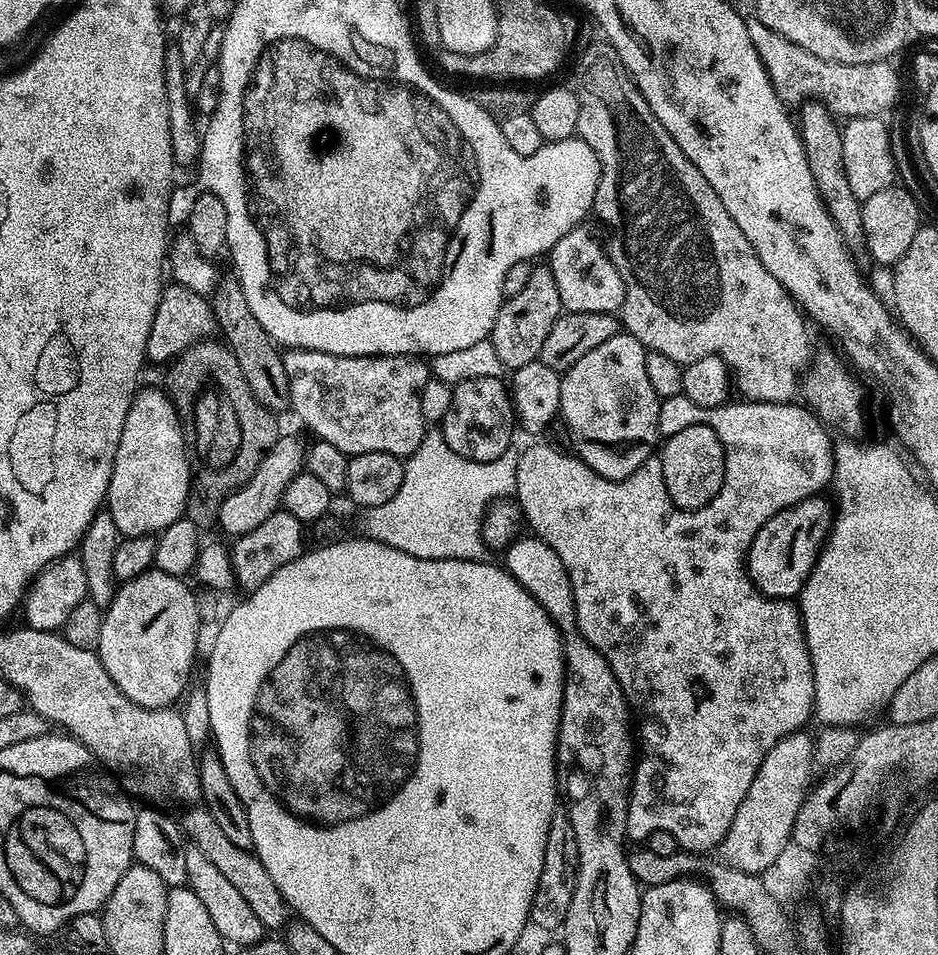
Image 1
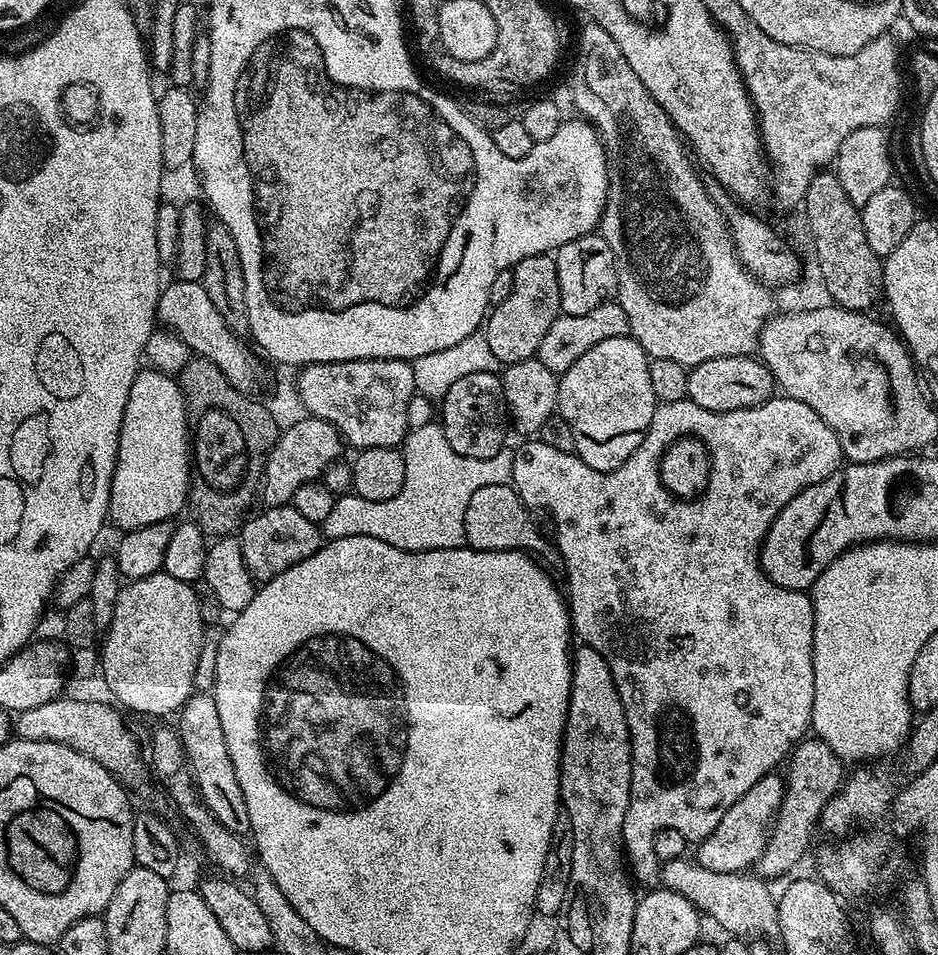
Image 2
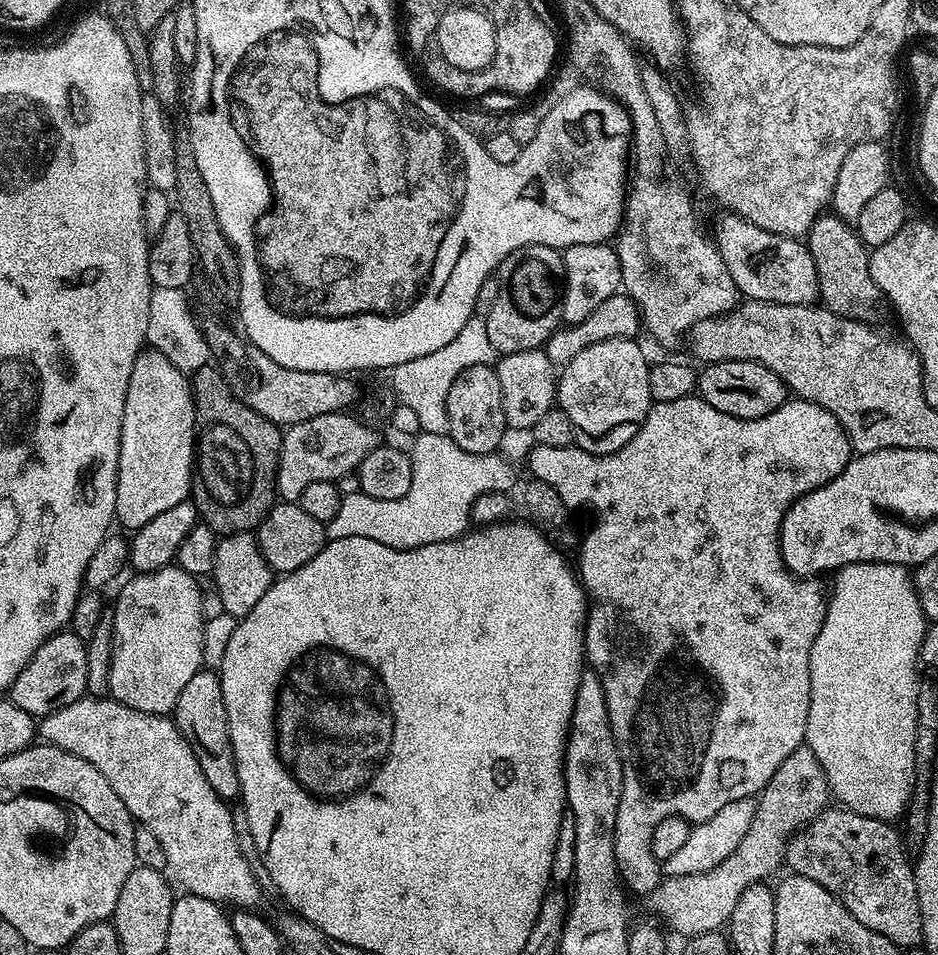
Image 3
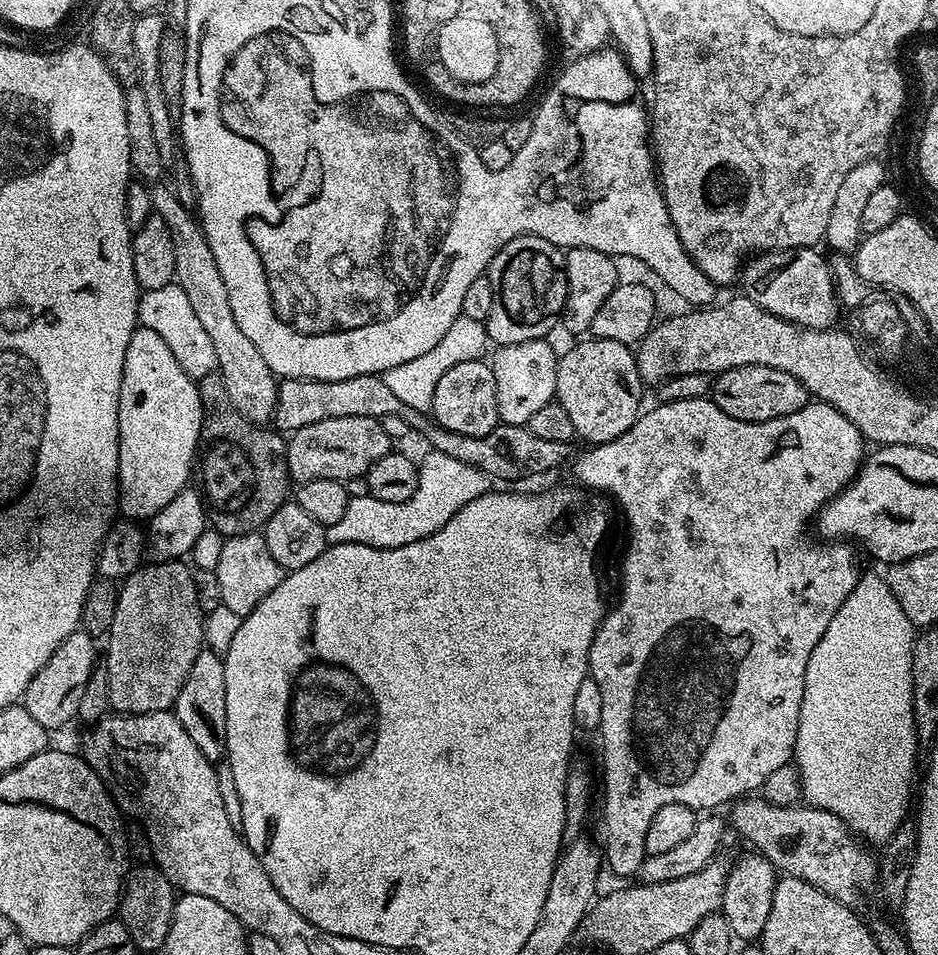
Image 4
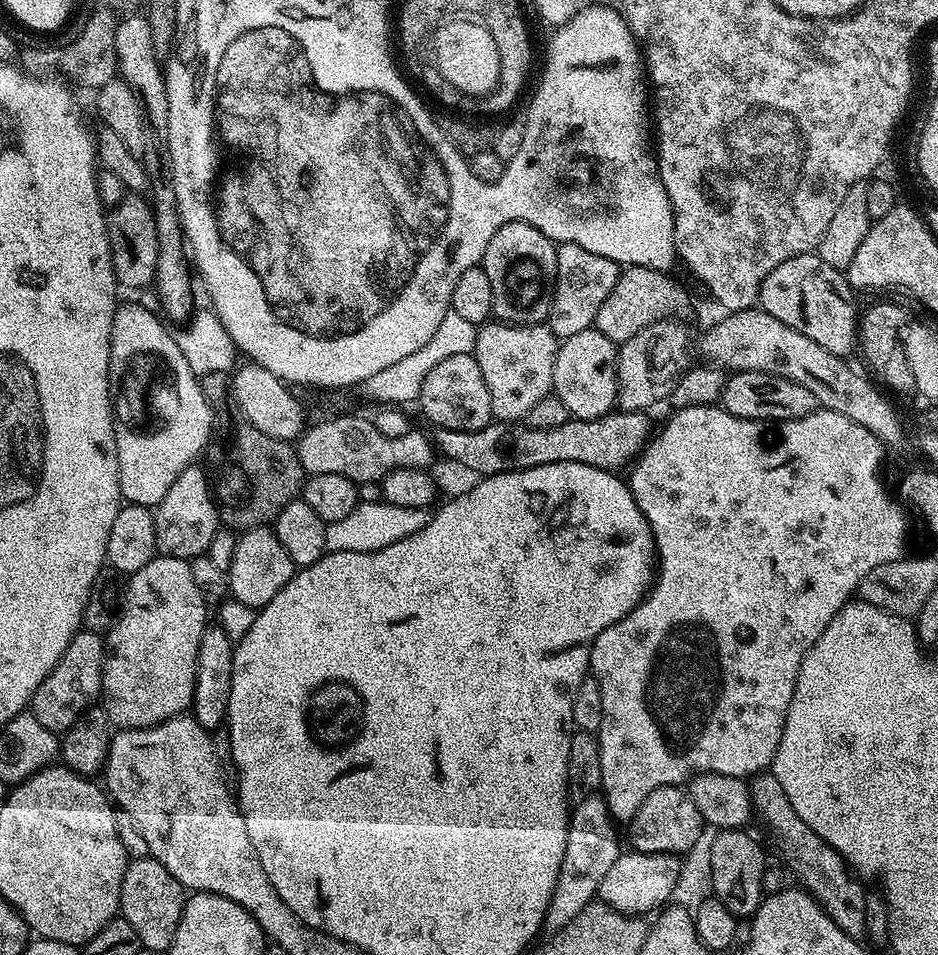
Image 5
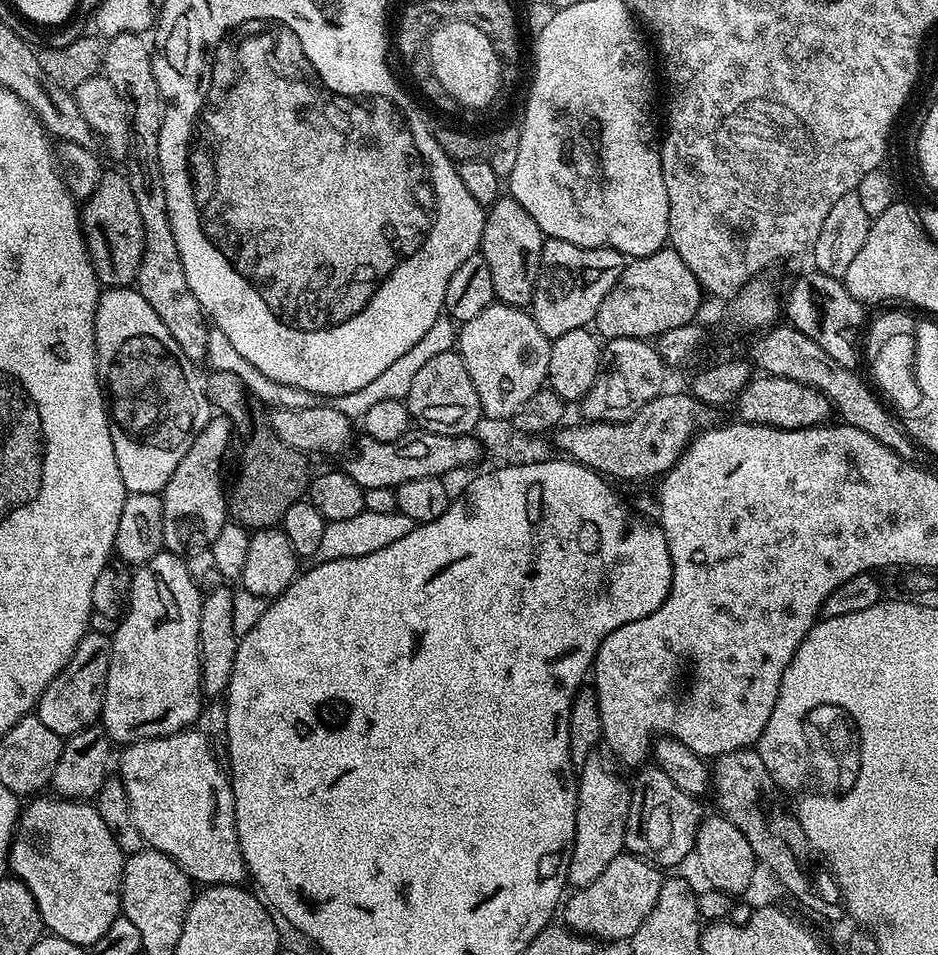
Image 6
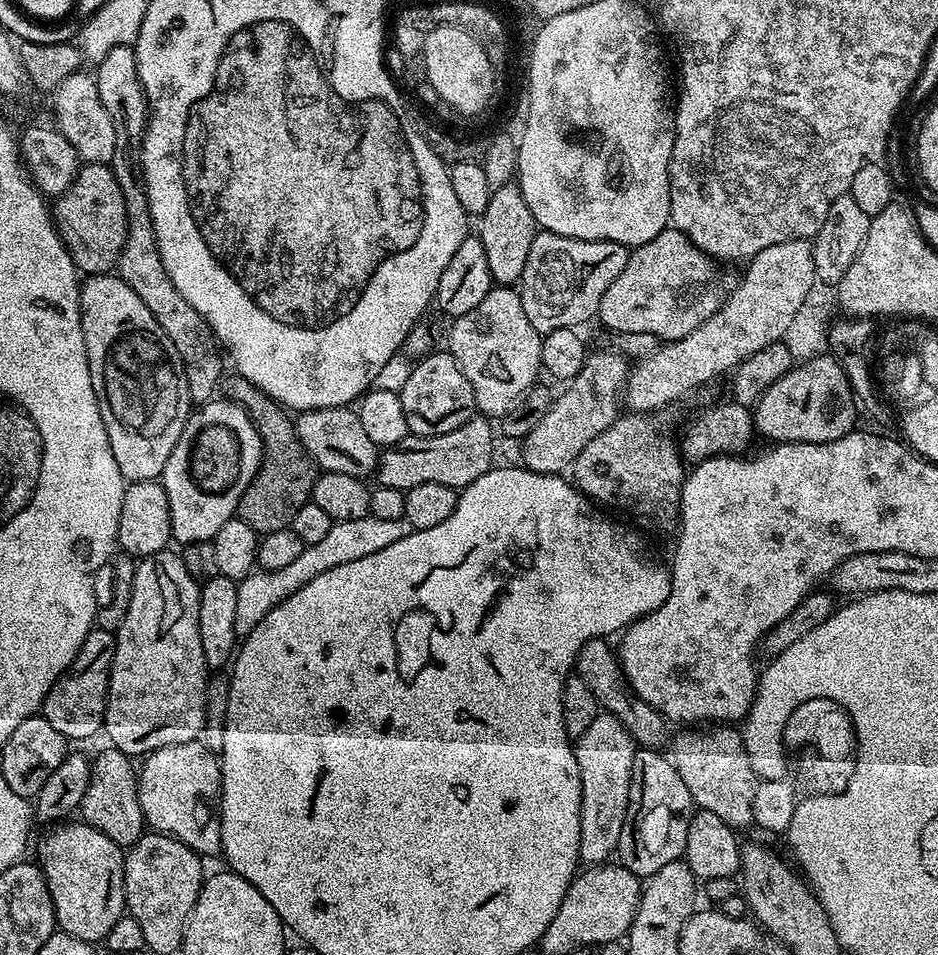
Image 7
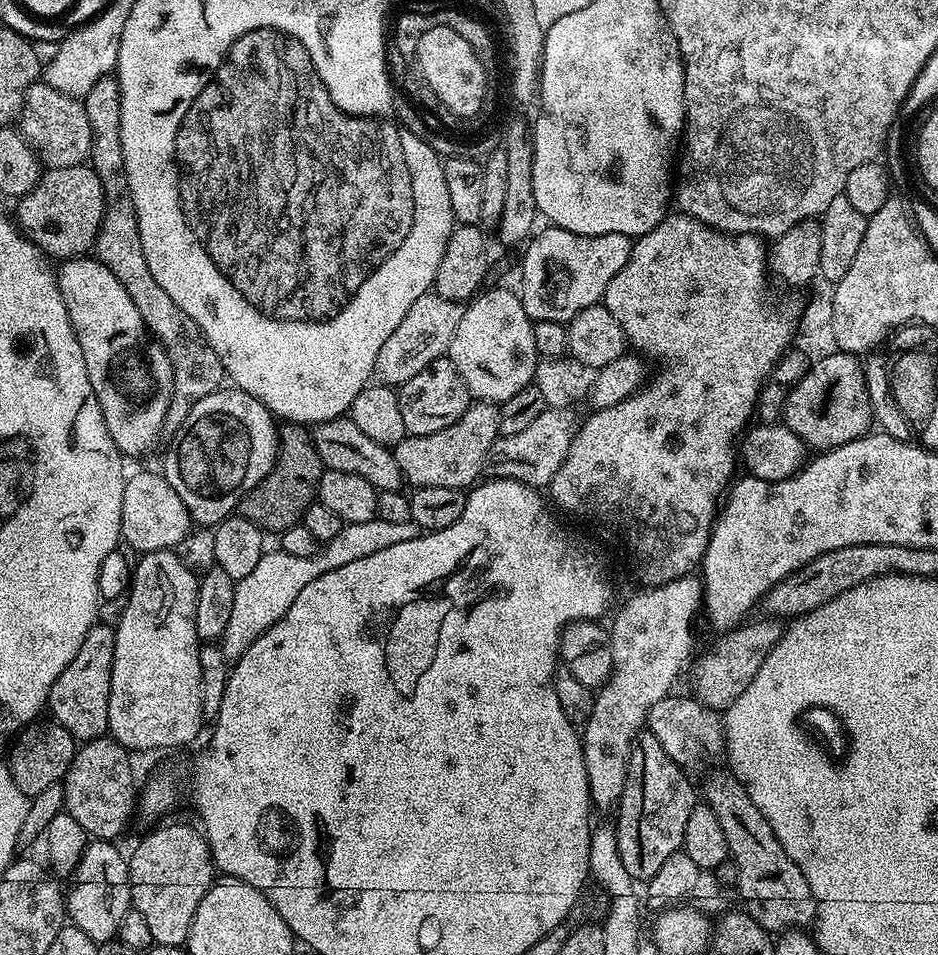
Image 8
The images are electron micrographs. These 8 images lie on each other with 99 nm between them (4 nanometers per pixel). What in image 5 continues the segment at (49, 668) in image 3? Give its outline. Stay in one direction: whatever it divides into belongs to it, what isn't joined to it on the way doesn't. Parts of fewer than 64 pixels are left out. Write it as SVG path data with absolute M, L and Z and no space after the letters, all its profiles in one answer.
M83 630L77 632L54 670L50 670L42 686L38 686L30 705L32 715L42 722L42 726L46 726L46 730L57 734L67 732L87 708L101 699L105 655L105 637Z

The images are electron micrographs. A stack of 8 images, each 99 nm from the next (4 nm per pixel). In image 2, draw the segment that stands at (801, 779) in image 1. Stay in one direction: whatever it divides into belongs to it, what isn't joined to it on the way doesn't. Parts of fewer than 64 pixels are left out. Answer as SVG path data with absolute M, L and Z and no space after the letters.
M769 774L754 782L754 786L750 786L750 790L746 790L746 794L742 794L726 814L722 814L722 822L718 822L716 829L705 840L699 841L697 848L700 849L694 853L696 863L718 874L751 869L768 845L768 834L783 797L784 782L779 775Z

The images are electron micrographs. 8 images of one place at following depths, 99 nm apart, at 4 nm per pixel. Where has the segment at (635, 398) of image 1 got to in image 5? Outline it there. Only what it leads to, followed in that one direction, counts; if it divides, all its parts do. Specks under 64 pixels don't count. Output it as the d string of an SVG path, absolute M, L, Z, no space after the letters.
M595 326L570 334L559 341L554 358L552 392L562 400L569 417L594 420L608 415L617 407L616 358L617 345Z

